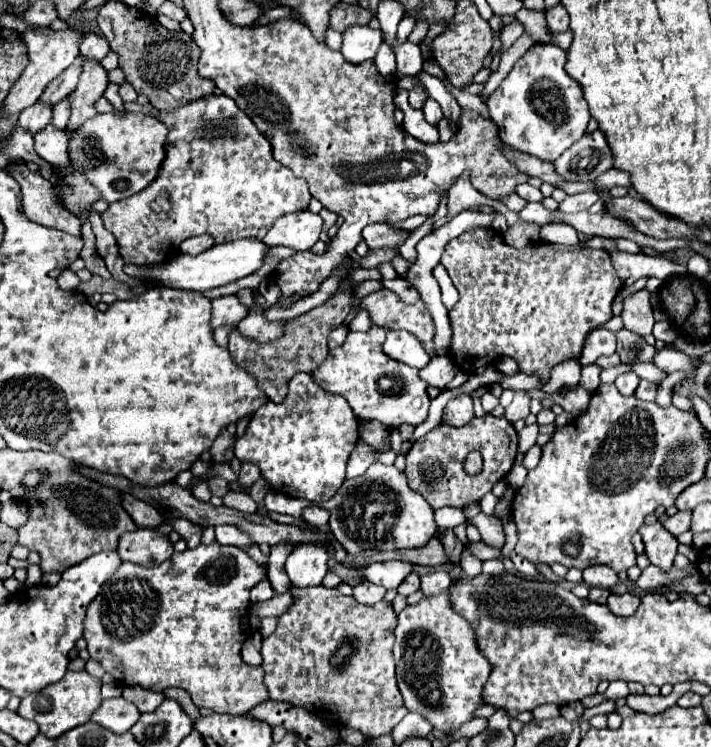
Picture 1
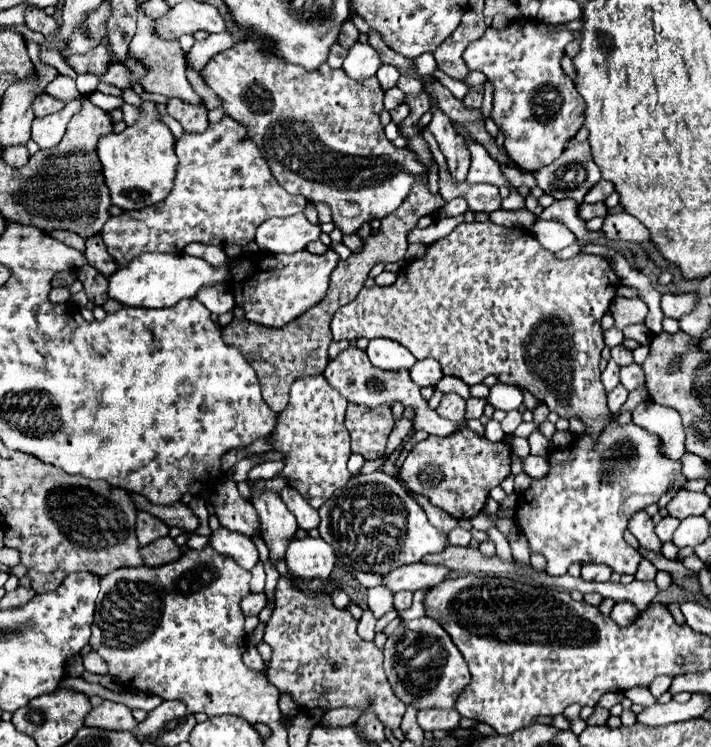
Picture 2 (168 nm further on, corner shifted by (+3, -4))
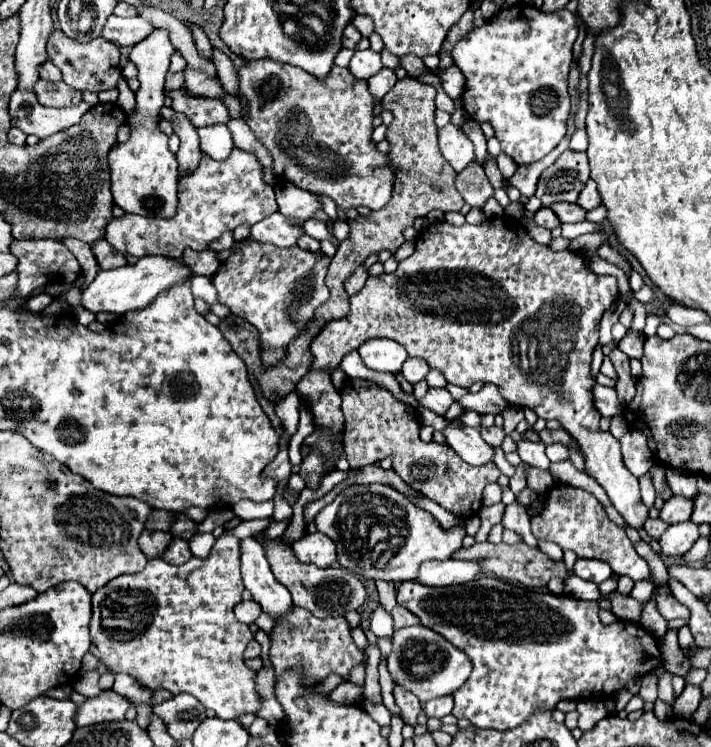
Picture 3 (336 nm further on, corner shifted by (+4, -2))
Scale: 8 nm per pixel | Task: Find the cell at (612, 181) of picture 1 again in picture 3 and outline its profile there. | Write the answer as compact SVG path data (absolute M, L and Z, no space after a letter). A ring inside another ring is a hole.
M588 180L580 198L578 198L578 204L584 206L584 210L592 210L600 204L600 192L598 192L598 186L594 180Z

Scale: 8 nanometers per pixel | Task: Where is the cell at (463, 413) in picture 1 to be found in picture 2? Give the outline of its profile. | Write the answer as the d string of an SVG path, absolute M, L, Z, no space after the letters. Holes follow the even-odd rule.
M443 394L441 402L439 402L439 408L437 408L437 414L441 418L447 418L447 420L465 420L463 418L465 400L457 394Z

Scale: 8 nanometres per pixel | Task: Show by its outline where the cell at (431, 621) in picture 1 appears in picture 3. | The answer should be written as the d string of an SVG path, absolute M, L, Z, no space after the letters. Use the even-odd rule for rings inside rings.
M422 624L394 630L392 652L388 656L388 672L396 684L418 696L420 704L426 704L432 698L454 694L456 688L460 688L460 684L468 680L470 670L472 664L468 656L456 646L452 646L438 632L428 630Z

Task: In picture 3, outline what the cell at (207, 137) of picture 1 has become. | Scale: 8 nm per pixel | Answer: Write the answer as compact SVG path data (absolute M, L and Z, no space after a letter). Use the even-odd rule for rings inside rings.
M234 146L226 160L212 160L202 152L198 168L178 182L178 210L174 218L138 218L136 214L124 214L106 226L106 240L116 252L128 256L128 264L144 254L180 258L186 248L206 250L224 232L234 232L242 224L252 226L274 212L278 212L274 186L264 182L262 164L252 152Z

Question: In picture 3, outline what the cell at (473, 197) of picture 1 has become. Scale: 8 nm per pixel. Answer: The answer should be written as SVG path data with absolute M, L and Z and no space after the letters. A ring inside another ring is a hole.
M446 124L444 128L438 128L438 140L442 156L457 173L462 172L474 158L474 146L458 126Z

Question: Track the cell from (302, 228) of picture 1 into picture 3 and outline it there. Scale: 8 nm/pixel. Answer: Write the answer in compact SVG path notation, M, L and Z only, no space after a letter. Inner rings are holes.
M280 212L256 222L250 228L250 236L258 242L270 242L278 248L290 248L296 246L298 238L304 234L304 228L298 224L292 224L286 216Z

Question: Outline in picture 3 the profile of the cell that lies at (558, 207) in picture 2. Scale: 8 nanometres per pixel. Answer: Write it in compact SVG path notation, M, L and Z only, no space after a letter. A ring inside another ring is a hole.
M540 208L540 210L534 214L532 222L534 222L534 224L538 224L538 226L544 226L544 228L548 228L548 230L552 230L552 228L560 226L558 216L556 216L550 208Z

